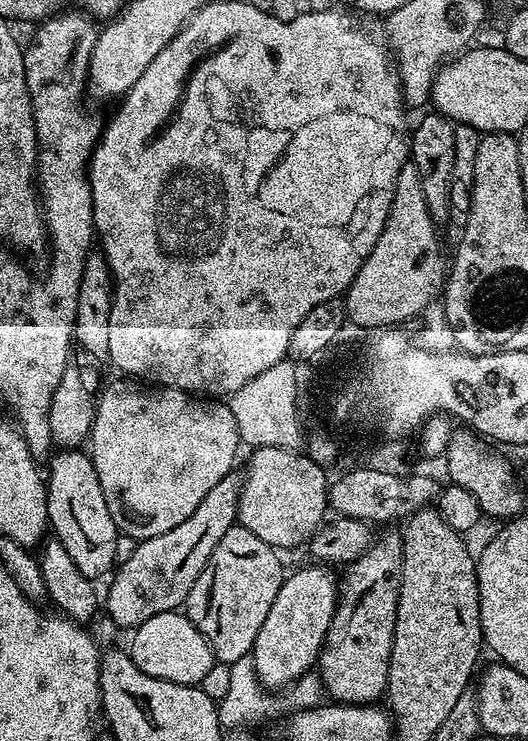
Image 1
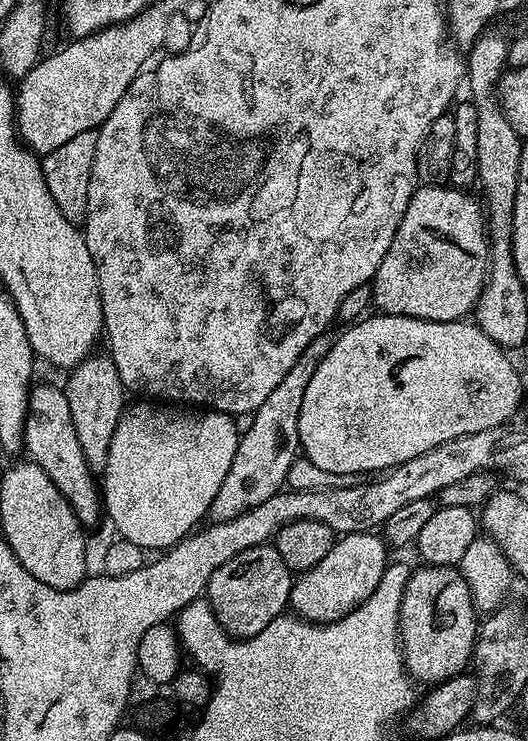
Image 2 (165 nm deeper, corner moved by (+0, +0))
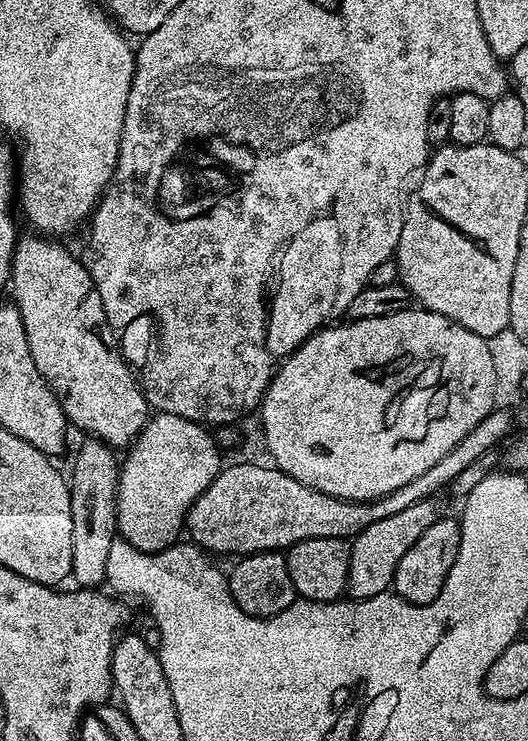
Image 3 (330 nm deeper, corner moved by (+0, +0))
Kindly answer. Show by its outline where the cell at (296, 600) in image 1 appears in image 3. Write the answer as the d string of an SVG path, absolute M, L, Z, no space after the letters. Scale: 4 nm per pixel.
M429 498L414 502L412 506L402 509L398 514L387 515L378 522L371 522L356 536L351 537L348 550L348 580L346 592L353 600L370 598L374 594L389 591L392 575L406 550L414 546L414 542L422 536L426 529L436 520L441 519L442 512Z

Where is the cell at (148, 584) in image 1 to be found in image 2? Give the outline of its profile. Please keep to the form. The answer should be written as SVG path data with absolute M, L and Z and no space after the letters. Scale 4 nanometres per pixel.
M331 331L318 334L302 354L298 354L294 366L290 366L286 378L274 386L274 391L266 397L266 402L251 413L247 421L248 429L243 429L238 450L234 450L234 462L230 462L230 474L222 481L218 494L214 494L214 502L210 502L207 514L209 521L221 524L227 520L238 518L246 510L254 506L262 506L266 498L285 487L290 466L298 459L298 414L302 410L302 394L306 394L306 386L310 386L310 378L314 378L314 370L318 370L318 362L330 354L336 336Z

